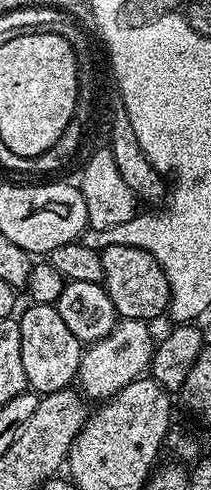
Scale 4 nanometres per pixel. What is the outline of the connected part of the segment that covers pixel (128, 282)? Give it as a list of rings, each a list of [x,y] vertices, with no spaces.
[[[116,243],[105,247],[101,251],[101,267],[103,268],[102,286],[107,290],[109,299],[113,299],[113,307],[116,314],[124,321],[154,322],[154,317],[159,317],[168,312],[171,304],[171,292],[169,291],[169,279],[149,255],[149,251],[142,244],[137,247],[125,247],[122,243]]]

